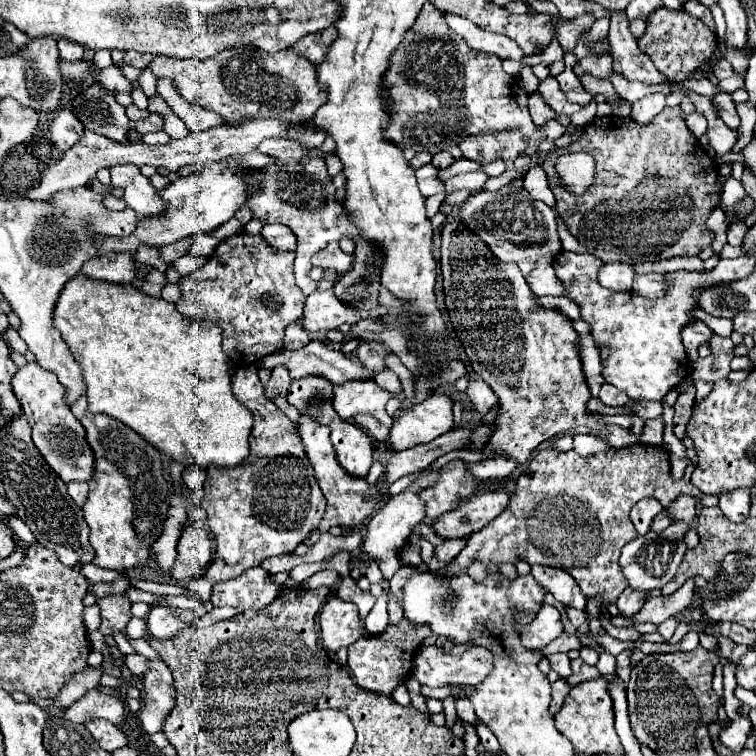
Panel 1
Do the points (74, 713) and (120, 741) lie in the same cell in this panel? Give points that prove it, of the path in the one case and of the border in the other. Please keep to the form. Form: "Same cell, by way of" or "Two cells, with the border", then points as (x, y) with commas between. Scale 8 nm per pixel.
Two cells, with the border (84, 724), (89, 720), (105, 719), (106, 721), (112, 722), (113, 726), (116, 726), (119, 730), (125, 731)

